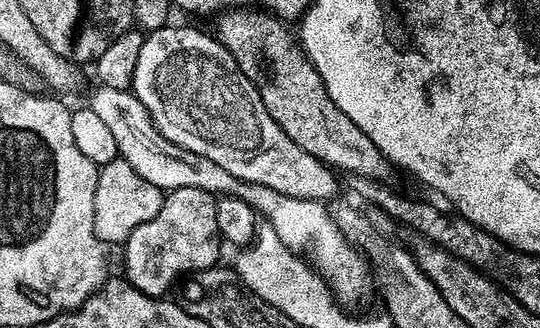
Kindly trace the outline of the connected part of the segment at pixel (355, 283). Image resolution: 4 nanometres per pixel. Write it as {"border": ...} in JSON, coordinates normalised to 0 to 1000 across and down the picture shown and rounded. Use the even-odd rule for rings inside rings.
{"border":[[[191,256],[180,265],[170,287],[167,332],[181,341],[196,390],[204,390],[204,415],[211,415],[211,439],[219,439],[222,454],[220,479],[233,485],[267,549],[278,549],[278,561],[306,585],[330,573],[374,573],[387,579],[396,598],[431,591],[456,610],[456,622],[463,622],[476,655],[487,659],[502,680],[535,759],[567,777],[569,796],[591,826],[602,860],[631,912],[672,902],[674,881],[681,872],[683,790],[644,735],[644,723],[615,665],[613,637],[598,613],[539,604],[507,585],[507,573],[450,555],[444,543],[426,537],[426,524],[396,500],[396,488],[352,470],[307,427],[307,415],[300,415],[272,332],[252,302],[243,271],[220,274]]]}

